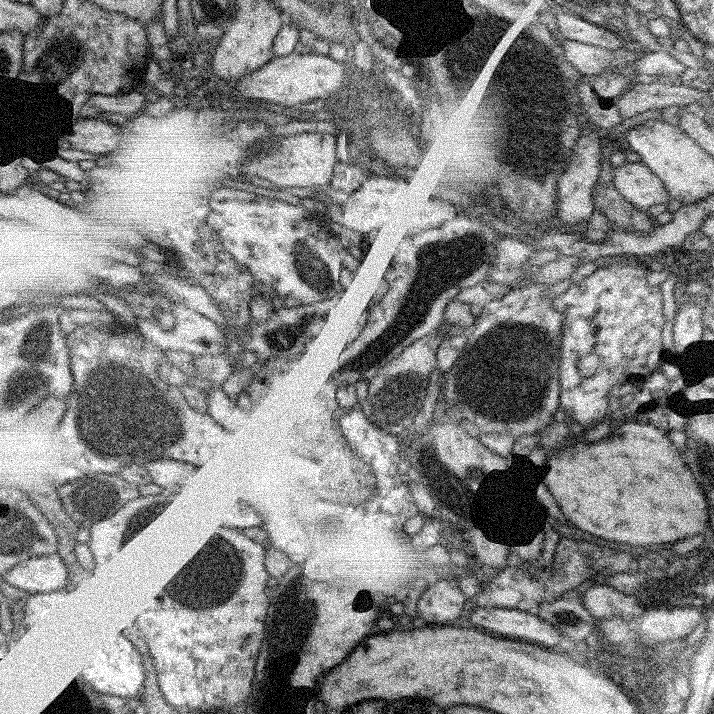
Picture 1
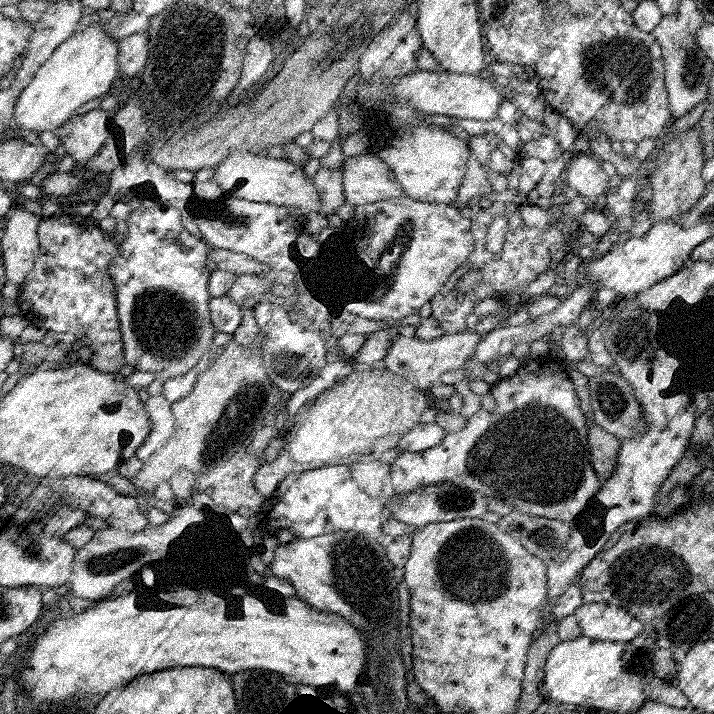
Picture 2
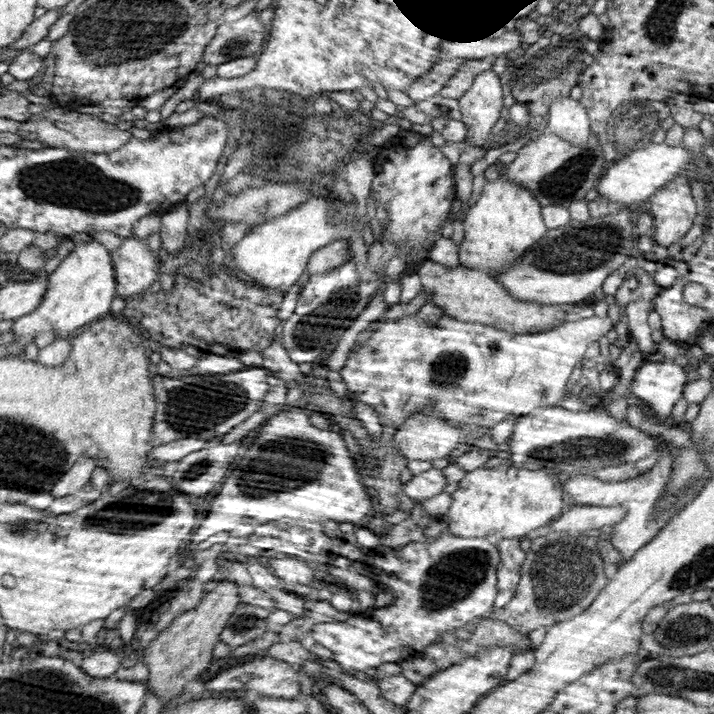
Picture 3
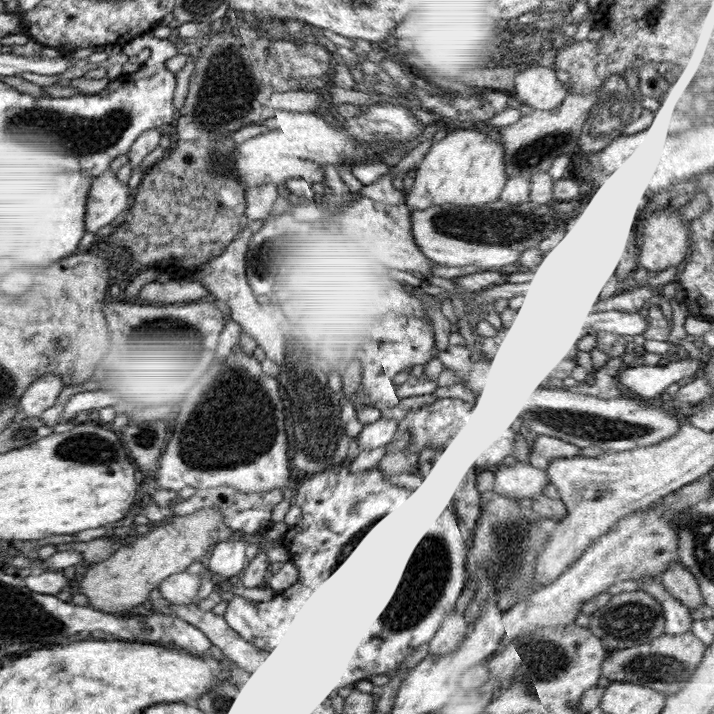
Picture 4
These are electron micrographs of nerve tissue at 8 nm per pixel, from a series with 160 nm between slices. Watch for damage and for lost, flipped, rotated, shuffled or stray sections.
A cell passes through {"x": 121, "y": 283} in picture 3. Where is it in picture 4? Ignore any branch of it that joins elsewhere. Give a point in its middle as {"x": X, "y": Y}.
{"x": 109, "y": 198}

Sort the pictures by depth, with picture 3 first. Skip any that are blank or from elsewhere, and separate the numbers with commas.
3, 4, 1, 2

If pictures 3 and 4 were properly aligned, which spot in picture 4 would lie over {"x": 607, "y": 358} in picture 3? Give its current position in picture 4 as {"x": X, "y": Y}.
{"x": 587, "y": 351}

